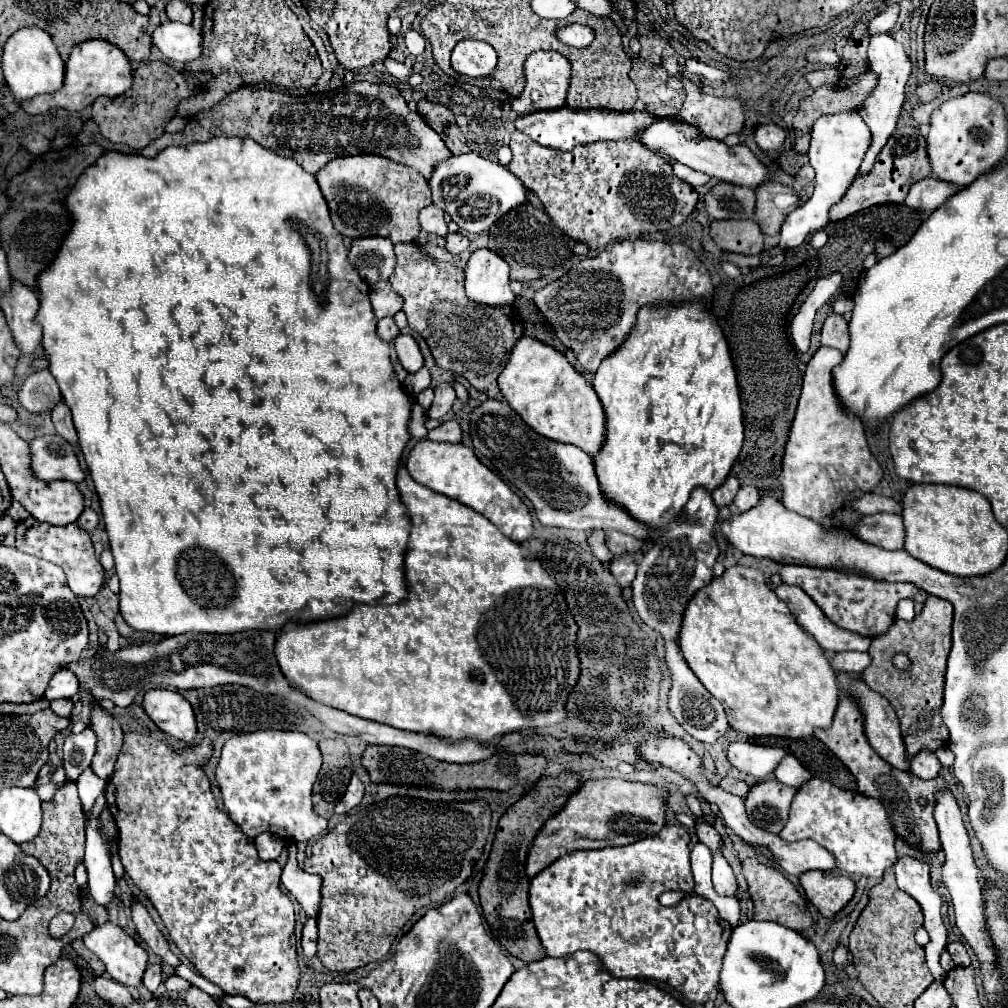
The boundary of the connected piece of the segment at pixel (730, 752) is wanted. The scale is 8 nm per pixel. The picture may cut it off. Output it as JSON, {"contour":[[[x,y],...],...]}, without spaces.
{"contour":[[[732,742],[726,750],[726,756],[736,770],[750,774],[756,780],[768,780],[786,752],[782,748],[768,748],[752,742]]]}

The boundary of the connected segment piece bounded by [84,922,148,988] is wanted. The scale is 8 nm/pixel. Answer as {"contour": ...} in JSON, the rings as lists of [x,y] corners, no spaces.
{"contour":[[[106,922],[84,936],[84,946],[96,954],[112,980],[138,986],[146,970],[148,954],[120,926]]]}

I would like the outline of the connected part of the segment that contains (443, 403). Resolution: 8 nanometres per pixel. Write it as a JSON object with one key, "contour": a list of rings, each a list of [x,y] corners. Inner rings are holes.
{"contour":[[[440,382],[438,388],[434,390],[434,394],[436,396],[432,400],[432,406],[428,408],[428,418],[440,420],[450,412],[450,408],[452,408],[452,404],[456,400],[456,394],[454,394],[452,384],[448,384],[448,382]]]}

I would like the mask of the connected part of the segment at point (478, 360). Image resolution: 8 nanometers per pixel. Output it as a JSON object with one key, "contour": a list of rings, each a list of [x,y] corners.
{"contour":[[[416,242],[396,244],[394,250],[398,264],[390,284],[404,298],[402,310],[408,316],[408,326],[426,340],[440,368],[464,376],[488,398],[502,400],[496,380],[522,336],[520,320],[508,306],[492,308],[468,300],[464,294],[464,272],[448,262],[434,260]]]}

